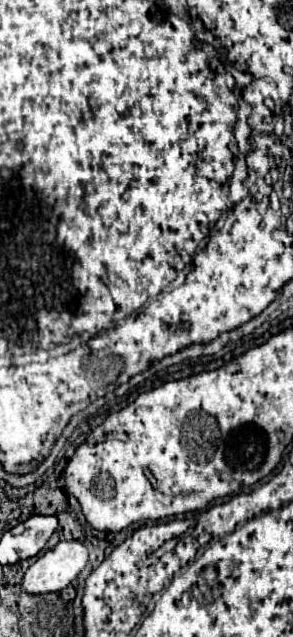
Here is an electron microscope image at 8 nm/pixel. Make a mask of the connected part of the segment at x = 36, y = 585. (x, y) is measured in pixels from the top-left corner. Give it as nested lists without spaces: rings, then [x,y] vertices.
[[[61,541],[37,557],[23,577],[23,591],[31,595],[65,589],[87,565],[87,549],[79,541]]]

